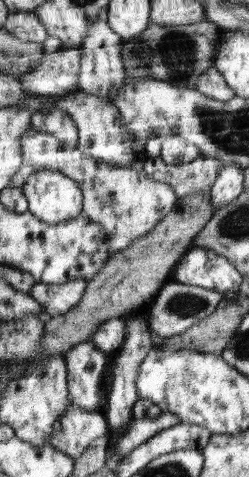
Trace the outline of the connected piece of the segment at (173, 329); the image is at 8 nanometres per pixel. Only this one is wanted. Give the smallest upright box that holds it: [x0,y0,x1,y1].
[146,280,224,338]

